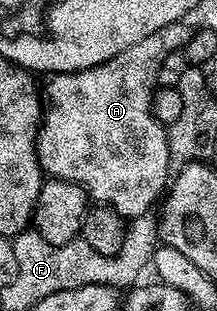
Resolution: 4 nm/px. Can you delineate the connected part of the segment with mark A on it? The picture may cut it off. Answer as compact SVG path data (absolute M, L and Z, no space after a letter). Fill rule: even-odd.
M186 20L169 23L169 27L145 35L141 43L133 43L133 47L121 51L121 55L113 55L113 59L97 67L56 73L48 80L51 82L47 89L45 85L45 108L39 137L35 140L35 154L48 178L80 185L92 202L107 206L124 219L144 216L150 210L147 208L164 196L173 158L167 142L167 129L151 110L151 95L159 85L157 71L161 71L161 63L189 43L193 29L187 24Z

